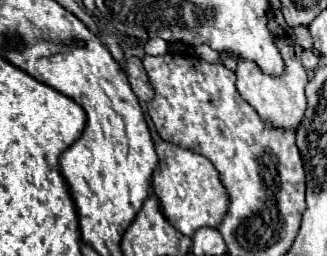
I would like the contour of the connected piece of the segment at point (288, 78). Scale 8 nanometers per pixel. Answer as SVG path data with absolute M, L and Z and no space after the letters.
M277 38L277 46L281 48L283 60L285 60L285 72L283 76L267 76L259 70L259 66L251 60L239 60L237 64L237 90L239 94L255 108L255 112L259 114L259 118L269 124L271 128L283 128L283 130L297 130L297 126L303 120L305 108L307 108L307 98L305 98L305 86L309 82L309 76L299 60L301 56L301 48L287 38L287 42L281 38Z

